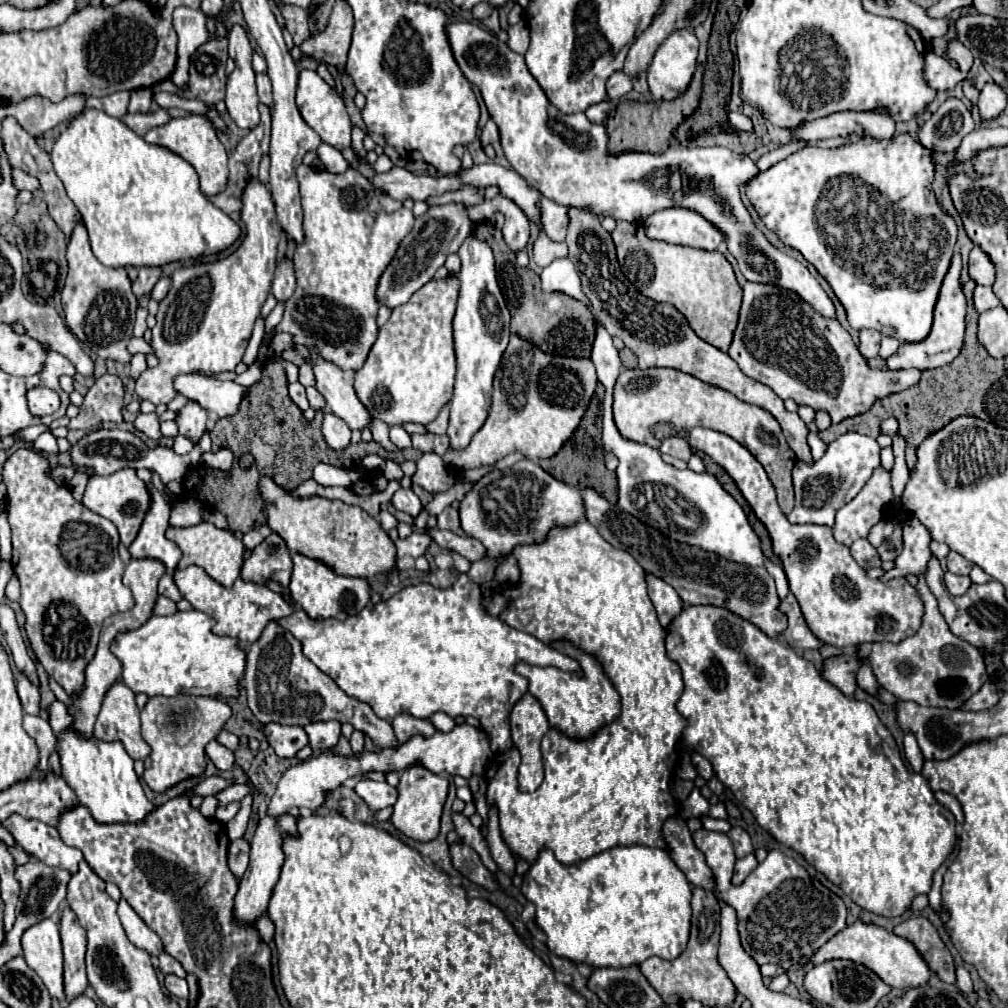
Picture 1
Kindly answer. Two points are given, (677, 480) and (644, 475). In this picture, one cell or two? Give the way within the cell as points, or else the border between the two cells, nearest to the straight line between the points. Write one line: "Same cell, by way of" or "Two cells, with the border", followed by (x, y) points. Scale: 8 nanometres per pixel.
Same cell, by way of (661, 474)

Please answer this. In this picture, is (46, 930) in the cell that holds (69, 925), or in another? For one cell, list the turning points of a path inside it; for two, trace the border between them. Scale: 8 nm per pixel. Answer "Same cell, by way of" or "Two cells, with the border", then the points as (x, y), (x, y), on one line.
Two cells, with the border (58, 921), (64, 955), (63, 977), (66, 1002)

